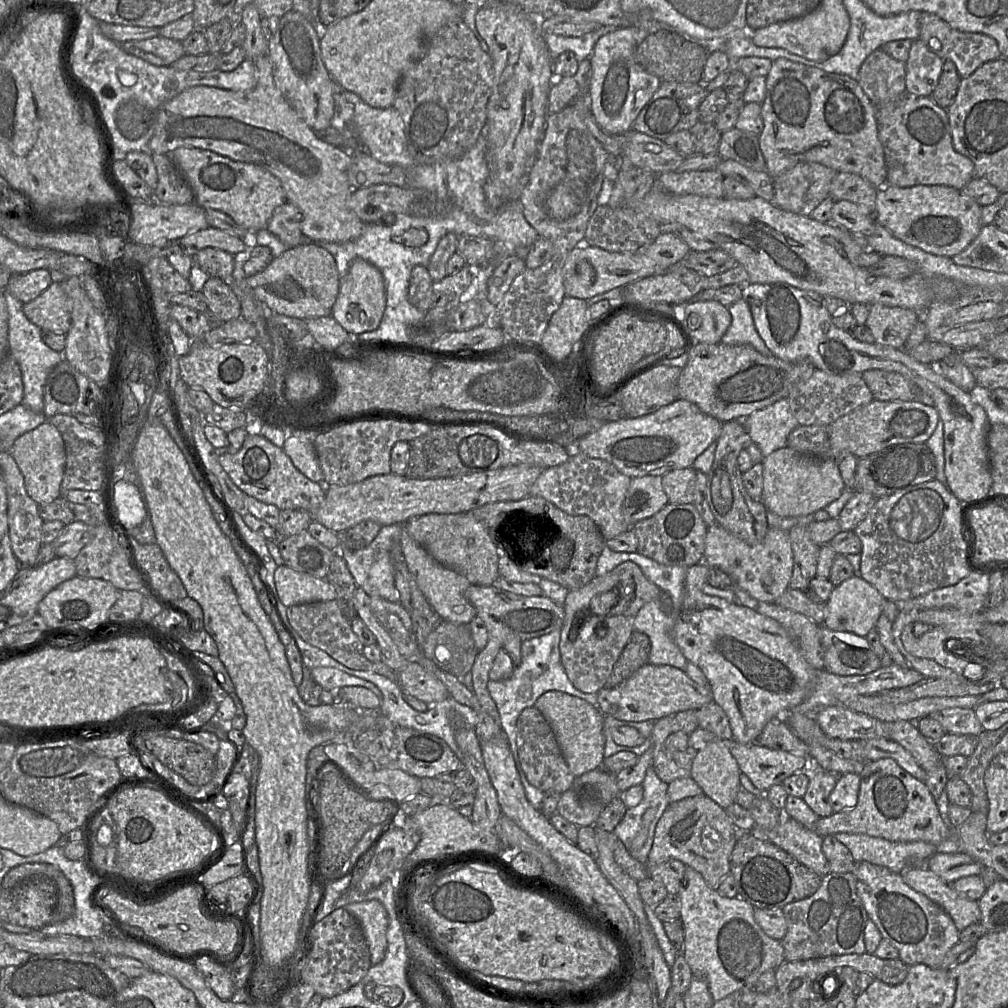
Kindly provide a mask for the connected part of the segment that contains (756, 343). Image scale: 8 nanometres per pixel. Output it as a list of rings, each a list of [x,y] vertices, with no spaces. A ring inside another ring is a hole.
[[[741,299],[731,304],[728,310],[732,321],[721,341],[728,345],[748,344],[762,355],[772,356],[755,327],[749,304]]]

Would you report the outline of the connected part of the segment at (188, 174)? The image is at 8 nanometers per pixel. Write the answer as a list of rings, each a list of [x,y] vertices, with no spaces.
[[[179,147],[171,152],[170,157],[192,189],[195,204],[203,209],[211,208],[227,214],[244,229],[257,232],[266,228],[276,209],[286,202],[286,194],[280,180],[258,165],[237,162],[198,148]]]

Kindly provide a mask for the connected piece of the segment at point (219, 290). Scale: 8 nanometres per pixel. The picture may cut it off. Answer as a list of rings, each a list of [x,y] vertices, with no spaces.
[[[210,276],[205,282],[202,293],[207,300],[207,307],[222,321],[241,317],[242,308],[237,295],[222,279]]]

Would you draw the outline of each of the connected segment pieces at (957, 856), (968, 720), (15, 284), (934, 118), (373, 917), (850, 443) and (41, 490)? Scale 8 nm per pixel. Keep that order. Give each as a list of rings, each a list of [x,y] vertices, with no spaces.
[[[937,852],[928,859],[925,867],[948,884],[963,877],[980,876],[982,870],[982,864],[963,852]]]
[[[948,708],[934,712],[930,717],[951,734],[970,735],[976,738],[984,730],[972,709]]]
[[[38,269],[25,274],[11,276],[6,290],[22,304],[26,304],[45,291],[51,282],[50,271]]]
[[[911,96],[910,99],[891,101],[877,111],[879,140],[883,146],[887,184],[896,187],[917,185],[946,185],[962,190],[974,177],[974,164],[953,147],[947,110],[937,105],[932,97]]]
[[[377,900],[349,903],[344,907],[359,922],[368,945],[372,966],[381,963],[387,951],[389,917]]]
[[[873,399],[827,425],[832,456],[838,461],[849,454],[862,459],[891,445],[926,443],[935,431],[939,419],[934,406],[918,401]]]
[[[49,420],[19,436],[9,453],[16,462],[26,492],[33,501],[38,505],[46,505],[61,495],[60,486],[66,462],[65,447],[59,431]]]

